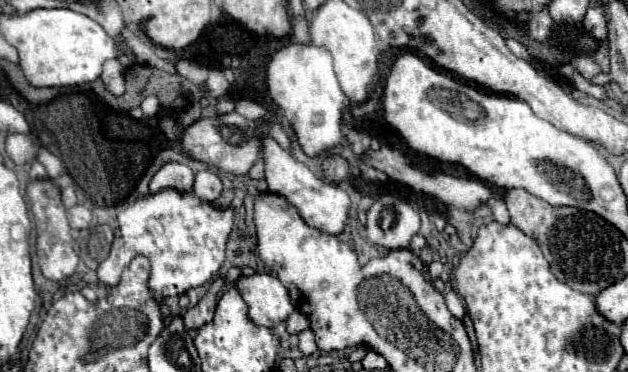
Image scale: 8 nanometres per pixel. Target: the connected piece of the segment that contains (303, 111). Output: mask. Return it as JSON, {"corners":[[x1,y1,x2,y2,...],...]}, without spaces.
{"corners":[[288,44,278,50,268,66,268,92,290,122,294,136,306,156,314,158,330,148,336,148,344,138,340,128,342,112,348,106,348,100,340,90,332,58,326,48,312,44]]}

